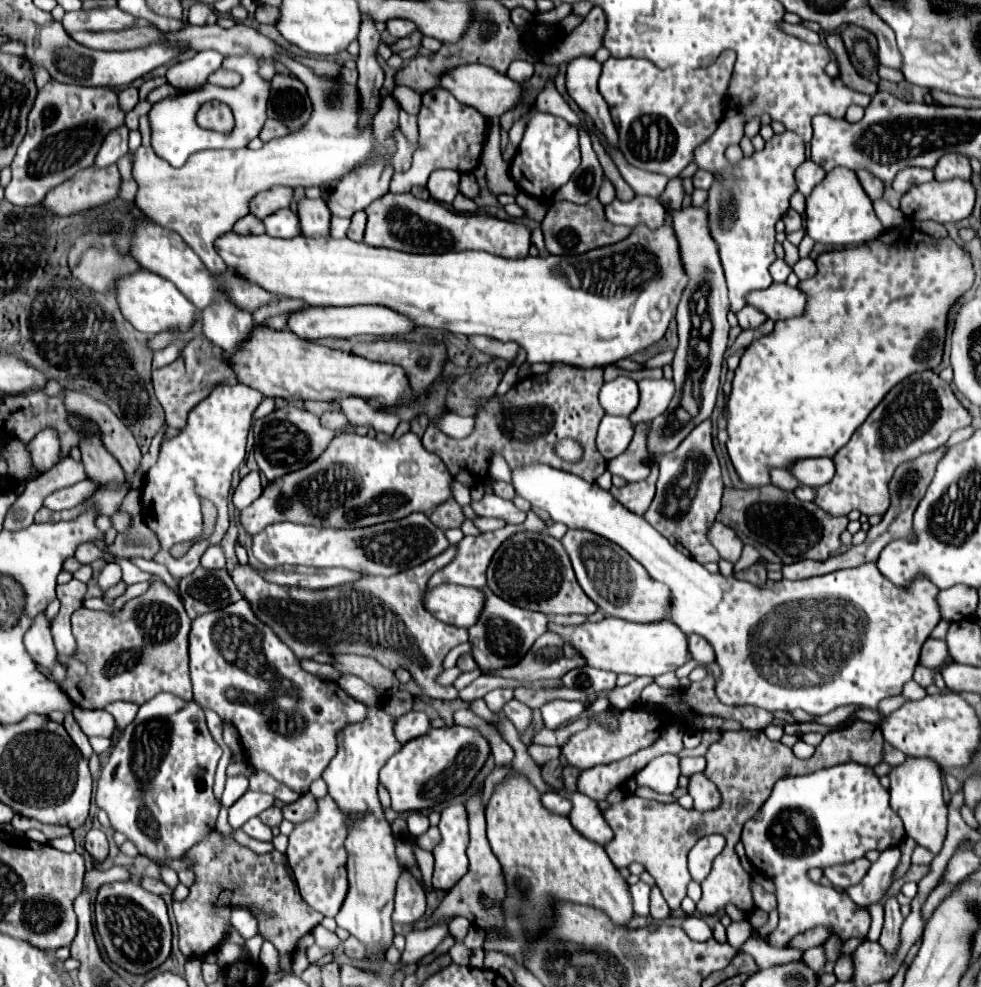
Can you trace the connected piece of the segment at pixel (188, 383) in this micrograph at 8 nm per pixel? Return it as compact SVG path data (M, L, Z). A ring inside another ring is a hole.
M198 335L184 347L184 351L180 353L180 357L174 363L170 363L162 369L156 369L152 373L156 397L166 411L166 425L168 427L182 429L186 425L186 417L188 417L190 409L194 409L200 401L204 401L204 397L208 397L208 393L216 385L228 383L228 375L234 375L232 369L220 359L220 355L218 355L220 351L222 349L212 345L204 335Z

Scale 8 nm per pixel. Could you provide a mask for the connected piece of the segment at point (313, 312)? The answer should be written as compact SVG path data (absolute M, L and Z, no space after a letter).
M304 305L298 311L290 313L288 329L294 331L298 337L305 340L321 338L350 338L354 335L406 335L414 329L414 323L408 321L404 315L380 307L380 305L360 305L360 307L312 307Z

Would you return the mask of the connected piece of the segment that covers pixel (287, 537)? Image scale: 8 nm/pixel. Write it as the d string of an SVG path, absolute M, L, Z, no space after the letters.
M412 513L398 521L388 521L364 529L320 529L312 525L274 523L264 533L254 537L254 557L264 567L276 565L312 565L312 567L344 567L356 573L390 577L410 567L440 555L450 547L442 529L438 529L428 515Z

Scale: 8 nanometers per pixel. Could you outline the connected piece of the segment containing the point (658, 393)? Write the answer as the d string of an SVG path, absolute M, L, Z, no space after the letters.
M644 379L638 383L638 387L640 387L640 405L628 417L634 425L652 421L658 415L662 415L674 395L674 383L666 379Z

